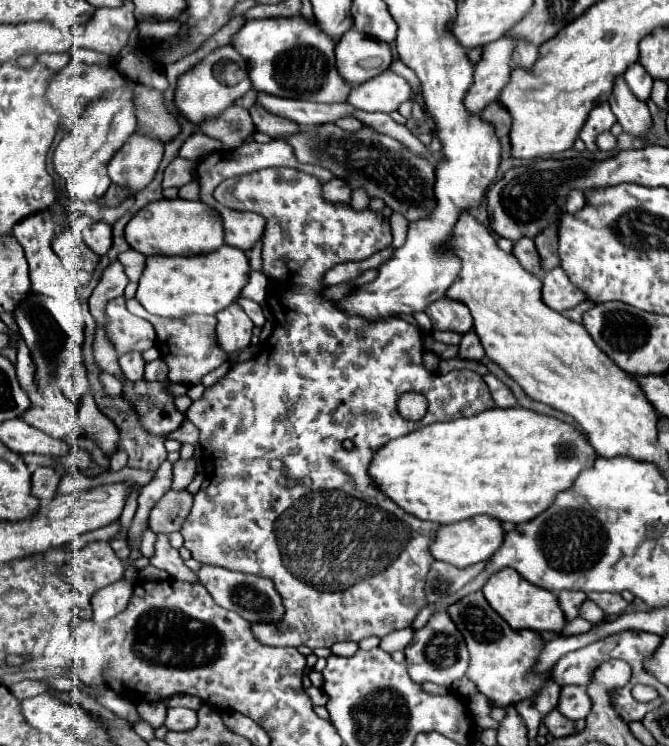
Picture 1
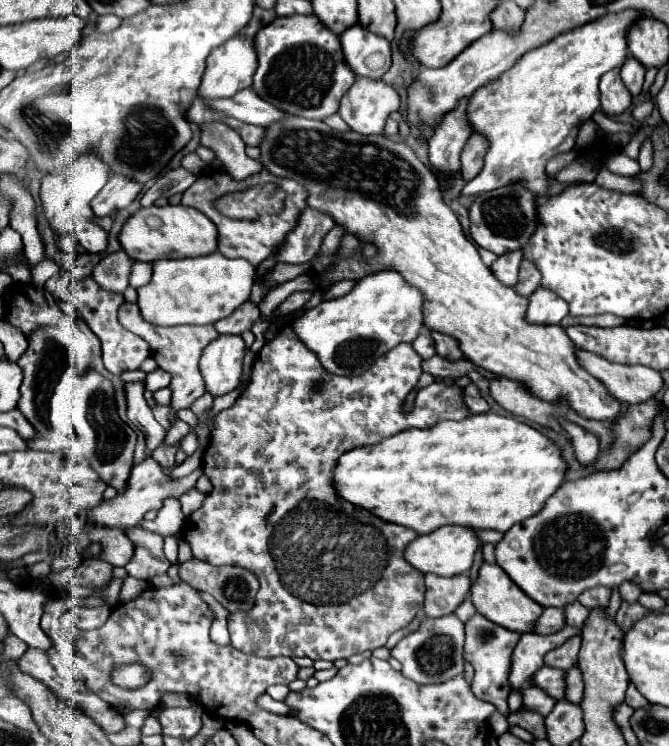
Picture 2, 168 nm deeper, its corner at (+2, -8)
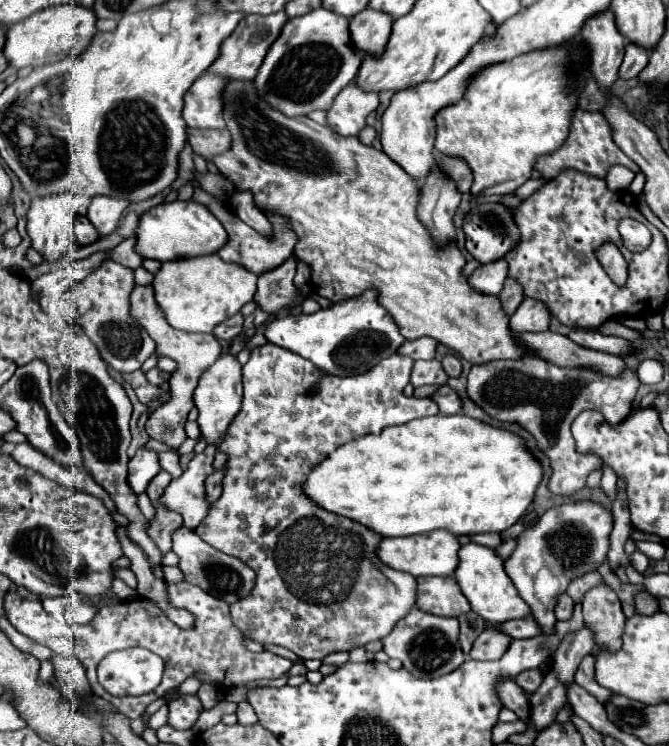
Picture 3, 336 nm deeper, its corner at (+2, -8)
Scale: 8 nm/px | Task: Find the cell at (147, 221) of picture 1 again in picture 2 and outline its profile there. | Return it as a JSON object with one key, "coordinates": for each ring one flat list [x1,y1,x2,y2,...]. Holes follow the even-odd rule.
{"coordinates":[[151,206,135,212,119,232,119,244,131,260,155,262,161,258,195,258,217,250,217,226,199,210,187,206]]}

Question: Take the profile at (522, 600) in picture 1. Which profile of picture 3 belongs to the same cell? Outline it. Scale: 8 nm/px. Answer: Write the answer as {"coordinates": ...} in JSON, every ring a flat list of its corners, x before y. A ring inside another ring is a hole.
{"coordinates":[[475,542,461,546,459,548,459,566,457,566,453,578,459,584,463,596,469,600,471,610,489,624,501,624,505,620,525,618,531,614,527,602,519,596,517,588,513,586,511,578,505,572,505,560,493,548,487,548,487,546,475,544]]}

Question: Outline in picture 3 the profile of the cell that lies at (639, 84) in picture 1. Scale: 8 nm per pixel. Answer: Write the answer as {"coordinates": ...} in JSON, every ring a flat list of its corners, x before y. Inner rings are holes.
{"coordinates":[[629,42,625,48,623,64,619,68,619,76,625,80,637,78,637,74,647,66,647,60,649,60,649,50,647,48,643,50,643,46]]}

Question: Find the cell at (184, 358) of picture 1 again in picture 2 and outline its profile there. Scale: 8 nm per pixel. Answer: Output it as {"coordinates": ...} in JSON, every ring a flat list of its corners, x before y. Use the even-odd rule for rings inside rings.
{"coordinates":[[123,304,119,308,119,322,129,330,135,332,137,336,145,338,151,346,151,356,155,358,155,362,159,364,159,368,163,368,165,372,169,372,171,378,171,392,173,392,173,402,171,402,171,414,169,418,175,418,175,410,179,408,189,408,199,396,205,394,205,380,201,376,199,370,199,358,203,348,215,340,215,336,219,336,219,332,215,330,215,326,171,326,171,328,161,328,161,326,151,326,149,322,145,322,139,316,139,308,137,304]]}

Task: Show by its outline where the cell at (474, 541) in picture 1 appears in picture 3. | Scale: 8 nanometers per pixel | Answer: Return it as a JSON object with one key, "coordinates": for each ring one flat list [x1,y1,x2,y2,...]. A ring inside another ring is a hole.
{"coordinates":[[435,530,431,534,417,534,407,538,383,538,375,554,385,566,419,578,419,576,451,576,459,562,457,550,459,542,453,534,447,534,447,530]]}

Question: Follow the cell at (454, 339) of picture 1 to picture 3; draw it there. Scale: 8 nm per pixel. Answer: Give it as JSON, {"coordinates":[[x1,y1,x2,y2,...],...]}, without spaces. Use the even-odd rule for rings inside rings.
{"coordinates":[[417,338,415,342,403,342,397,354,415,360,431,360,435,356,435,346,437,342,431,342,431,338]]}

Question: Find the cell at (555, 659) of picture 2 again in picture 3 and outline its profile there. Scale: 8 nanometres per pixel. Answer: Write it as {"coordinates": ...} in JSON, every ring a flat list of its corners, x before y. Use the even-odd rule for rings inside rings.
{"coordinates":[[589,654,589,656,585,656,581,660,581,664,579,664,577,672,575,672,575,682,579,686,583,686,587,692,591,692,599,702,607,702,611,692,609,690,601,690,601,686,593,678,593,668,595,668,595,658,593,658,593,654]]}

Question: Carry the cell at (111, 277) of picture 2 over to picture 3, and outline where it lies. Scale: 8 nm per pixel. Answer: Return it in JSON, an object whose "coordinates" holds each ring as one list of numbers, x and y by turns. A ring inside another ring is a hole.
{"coordinates":[[131,236,131,238,127,238,127,240,123,240,119,246,115,246,115,262,119,262,119,264,123,264,123,266,129,266,129,268,139,268,141,266,141,262,143,262,143,258,135,252,135,242,137,242,137,238,135,236]]}

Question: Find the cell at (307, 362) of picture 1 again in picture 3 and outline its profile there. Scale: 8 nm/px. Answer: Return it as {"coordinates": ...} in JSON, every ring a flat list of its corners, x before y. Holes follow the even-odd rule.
{"coordinates":[[265,344,251,350,249,362,243,366,243,408,219,448,229,454,223,494,197,528,203,540,243,560,257,574,255,588,249,596,231,604,233,622,249,640,289,648,303,660,323,660,331,652,353,650,387,636,395,622,415,606,415,578,391,570,375,558,375,550,383,538,349,518,315,506,301,492,301,482,307,478,307,472,311,472,311,466,341,444,365,434,379,434,387,426,405,424,439,412,431,398,419,400,403,396,403,388,409,384,411,366,411,358,393,354,365,374,341,378,323,374,311,362,295,358,295,354,287,354,287,350,275,350,275,346]]}

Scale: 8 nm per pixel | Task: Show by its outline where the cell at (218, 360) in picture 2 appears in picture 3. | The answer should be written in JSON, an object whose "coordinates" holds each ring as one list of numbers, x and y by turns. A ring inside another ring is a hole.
{"coordinates":[[221,356,211,368,205,370,203,378,199,380,199,386,193,392,193,402,199,410,199,428,201,428,201,416,203,416,203,430,201,436,203,440,213,446,219,446,227,434,229,424,241,410,241,400,243,400,243,386,241,386,241,364,237,362,235,356]]}

